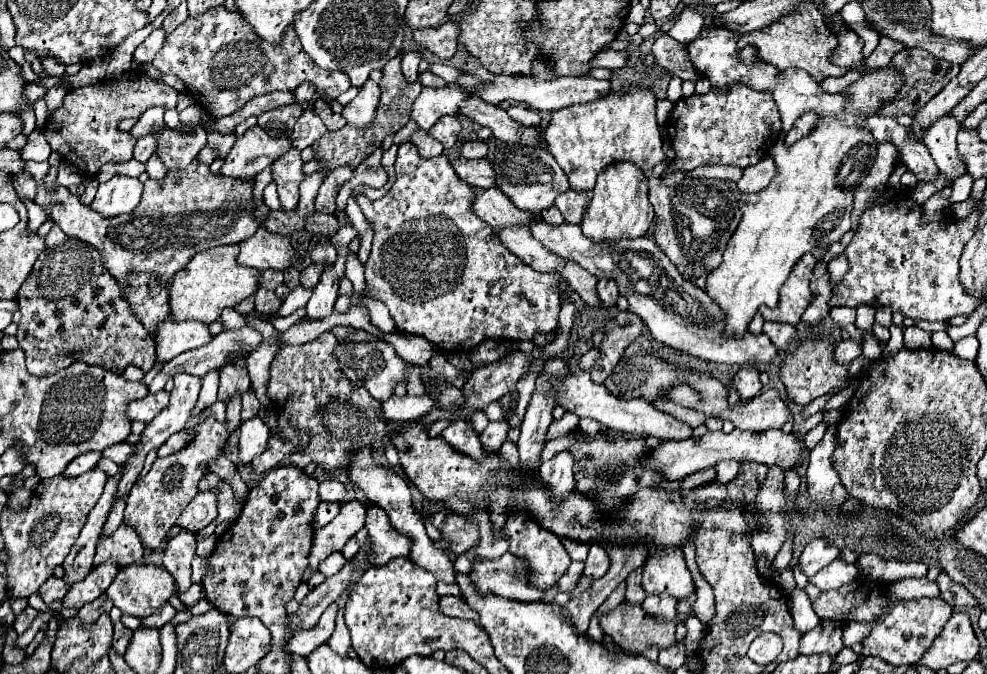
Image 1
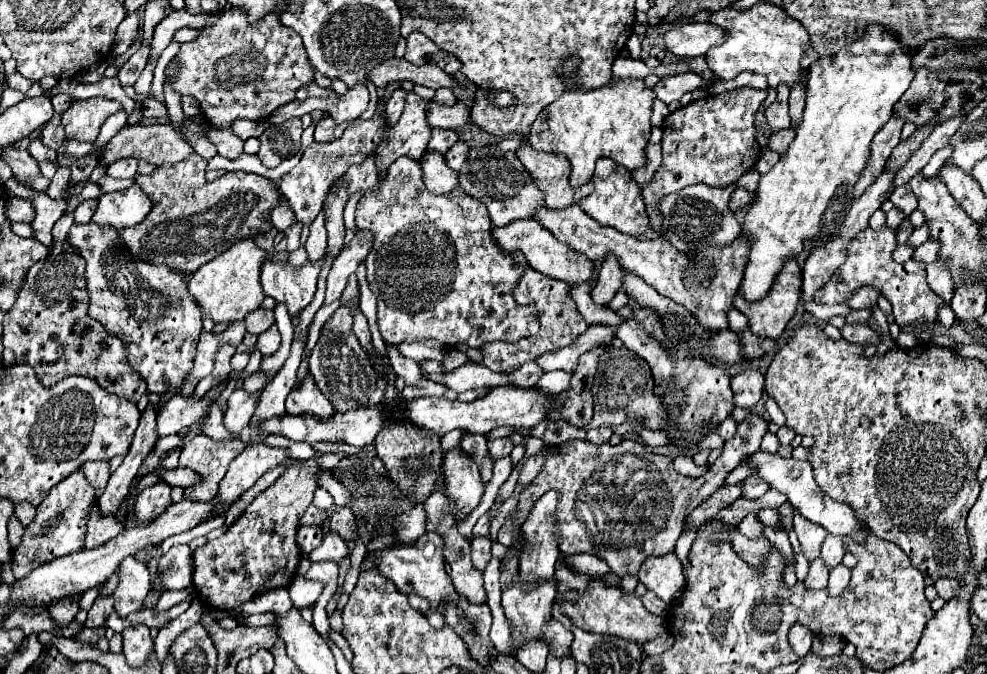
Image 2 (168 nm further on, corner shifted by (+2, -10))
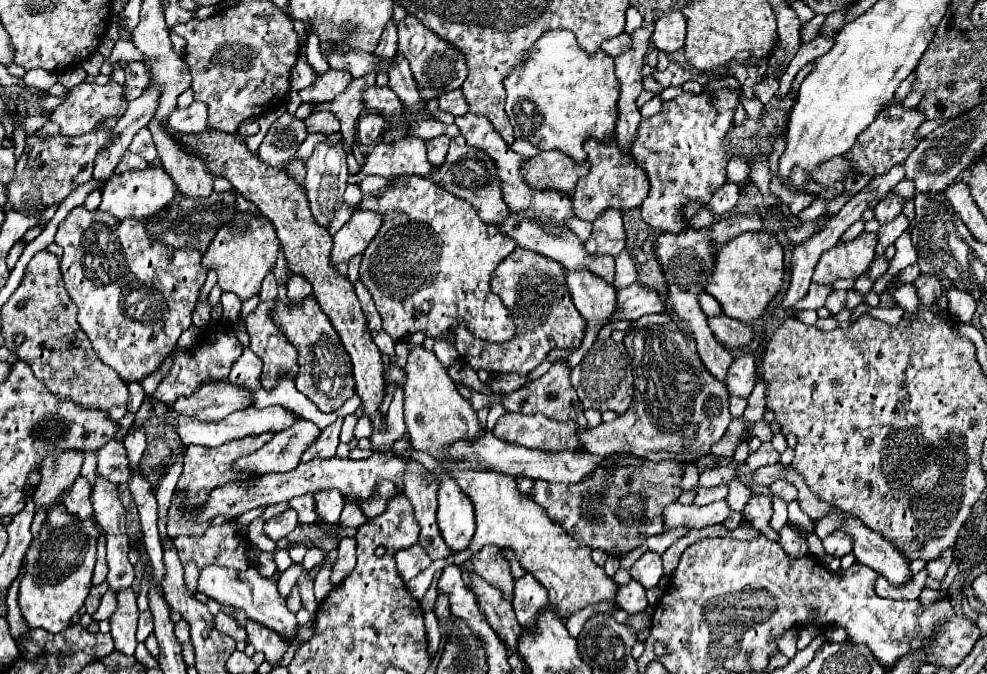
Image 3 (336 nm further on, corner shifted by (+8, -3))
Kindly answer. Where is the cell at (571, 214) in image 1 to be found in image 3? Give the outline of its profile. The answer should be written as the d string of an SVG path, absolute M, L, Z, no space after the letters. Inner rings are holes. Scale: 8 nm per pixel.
M560 150L542 152L536 158L530 158L524 164L524 178L536 190L560 190L560 192L574 192L578 178L588 172L588 162L576 164L570 156Z

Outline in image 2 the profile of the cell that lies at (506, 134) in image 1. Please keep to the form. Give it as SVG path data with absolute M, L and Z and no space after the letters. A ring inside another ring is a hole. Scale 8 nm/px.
M432 101L428 107L428 121L432 127L458 131L472 123L472 109L464 103L454 103L448 107L448 105L438 105Z

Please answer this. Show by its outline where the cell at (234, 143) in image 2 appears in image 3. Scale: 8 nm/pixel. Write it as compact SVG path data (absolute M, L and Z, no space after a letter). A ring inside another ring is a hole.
M192 102L188 108L172 110L172 116L168 116L168 126L182 134L198 134L206 130L206 106L202 102Z

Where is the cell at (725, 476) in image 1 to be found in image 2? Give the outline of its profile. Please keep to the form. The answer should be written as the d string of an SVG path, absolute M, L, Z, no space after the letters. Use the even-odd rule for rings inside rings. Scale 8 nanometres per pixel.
M758 475L746 477L740 485L742 485L742 495L748 497L748 499L758 499L770 489L770 485L766 481L762 481Z

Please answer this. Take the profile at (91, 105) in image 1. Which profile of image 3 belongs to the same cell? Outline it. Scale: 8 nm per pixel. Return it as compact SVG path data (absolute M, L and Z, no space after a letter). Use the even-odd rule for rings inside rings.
M82 82L82 84L78 84L76 88L70 90L68 98L50 114L50 120L60 126L60 132L62 132L62 134L78 136L78 134L92 132L98 122L104 122L104 120L114 118L114 116L116 116L116 118L124 116L126 108L128 108L128 104L126 104L126 100L122 98L122 86L120 86L120 84L108 82L106 86L100 86L100 84Z

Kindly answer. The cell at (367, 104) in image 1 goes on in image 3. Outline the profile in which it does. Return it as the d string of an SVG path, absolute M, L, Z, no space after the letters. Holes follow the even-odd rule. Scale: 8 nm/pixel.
M328 68L324 74L316 76L316 82L312 86L300 90L300 98L304 102L330 102L344 92L350 80L352 76L348 76L348 72Z

